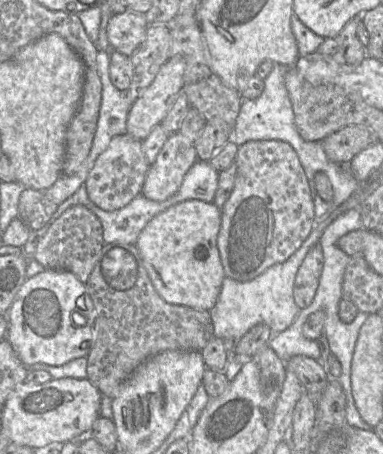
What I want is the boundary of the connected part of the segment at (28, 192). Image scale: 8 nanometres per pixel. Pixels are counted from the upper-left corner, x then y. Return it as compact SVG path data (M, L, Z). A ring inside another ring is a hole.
M25 188L19 199L19 218L36 231L45 226L59 205L49 200L44 191Z

